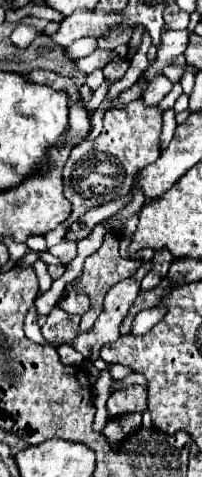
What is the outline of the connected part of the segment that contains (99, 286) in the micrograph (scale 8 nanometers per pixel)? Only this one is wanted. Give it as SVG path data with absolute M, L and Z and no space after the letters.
M106 235L102 247L86 259L82 277L74 283L68 283L68 287L84 289L84 293L88 293L92 299L90 311L86 315L82 315L80 331L88 331L94 325L96 317L102 311L104 295L108 293L108 289L112 285L116 285L120 279L134 275L136 269L140 267L138 259L120 257L118 247L120 247L120 237L118 235Z

